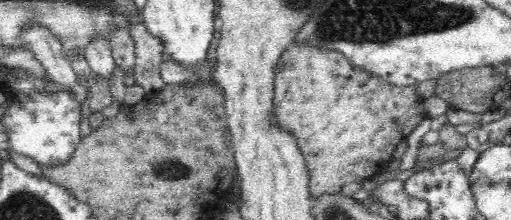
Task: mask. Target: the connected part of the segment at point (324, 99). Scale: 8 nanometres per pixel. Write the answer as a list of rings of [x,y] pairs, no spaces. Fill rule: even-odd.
[[[294,43],[292,49],[287,47],[280,57],[278,66],[280,69],[275,71],[272,100],[273,123],[277,129],[285,131],[295,139],[308,170],[311,198],[336,195],[341,193],[346,183],[361,183],[382,174],[388,168],[398,143],[406,140],[427,117],[422,97],[416,94],[416,86],[385,83],[378,76],[362,68],[356,69],[358,75],[352,75],[354,67],[348,65],[348,61],[344,61],[344,57],[340,57],[340,53],[335,51],[320,53],[320,49],[296,49]]]

